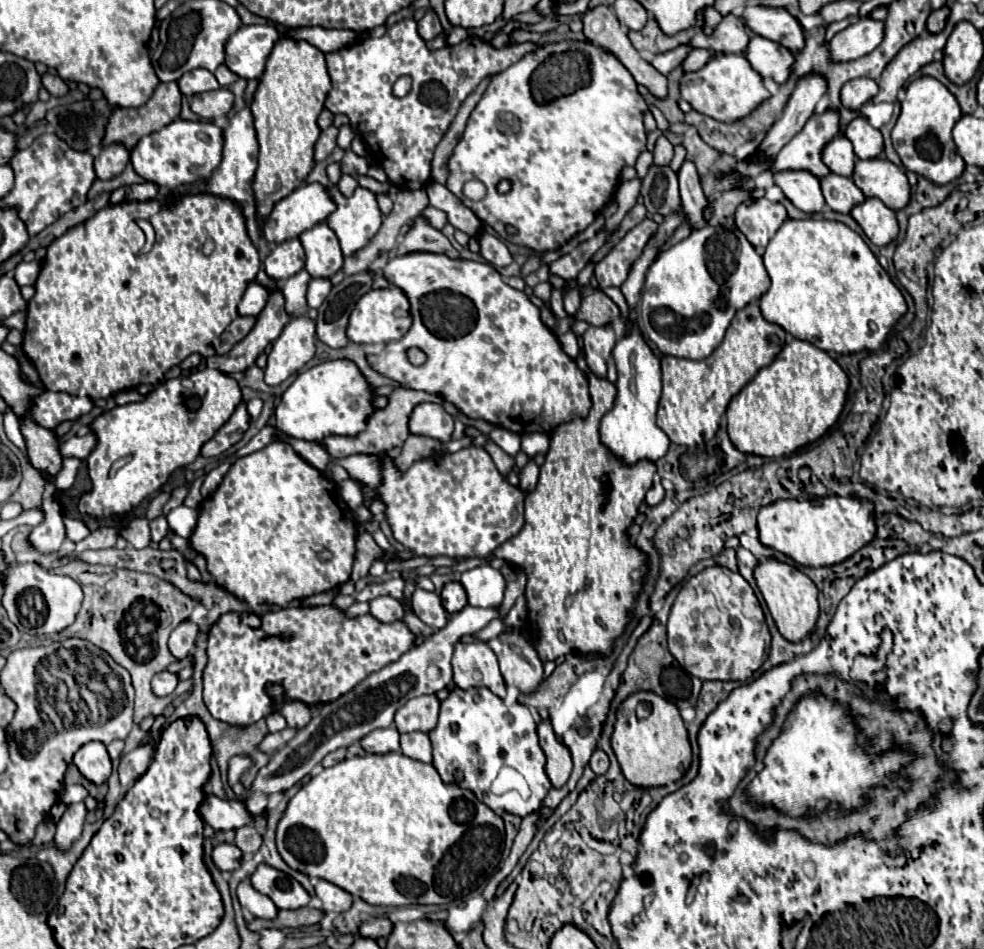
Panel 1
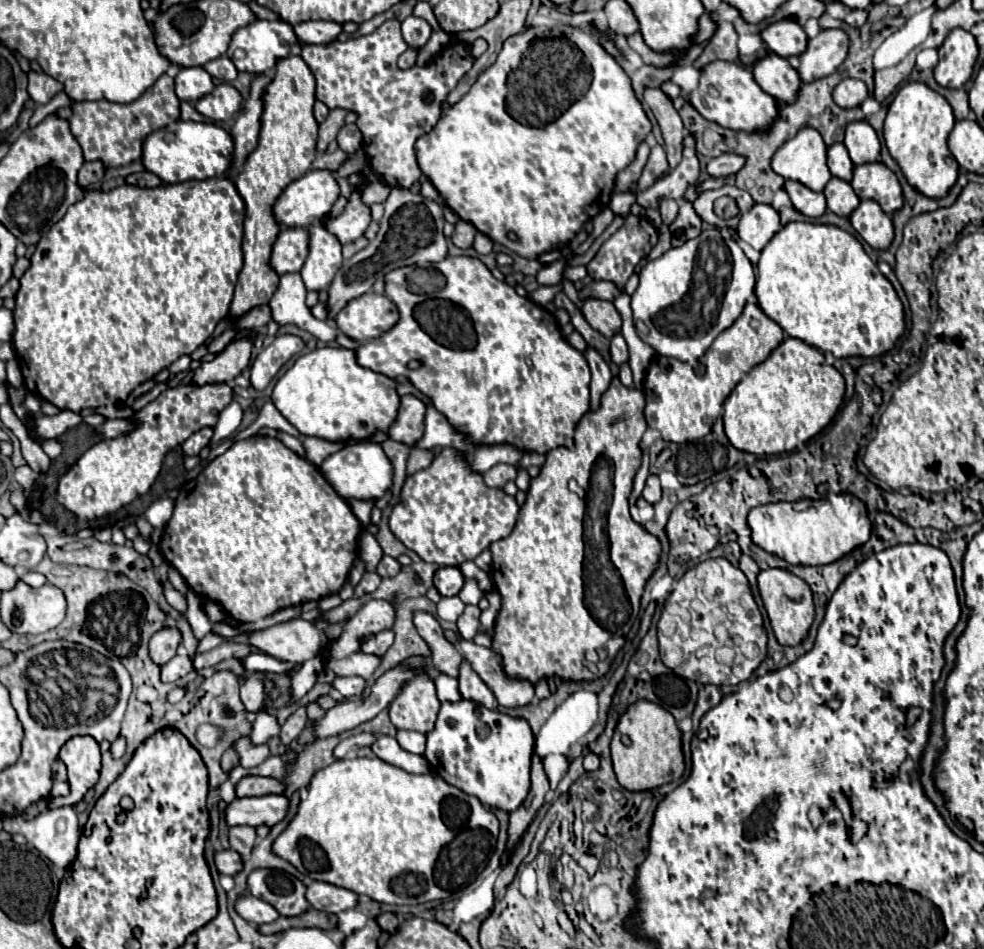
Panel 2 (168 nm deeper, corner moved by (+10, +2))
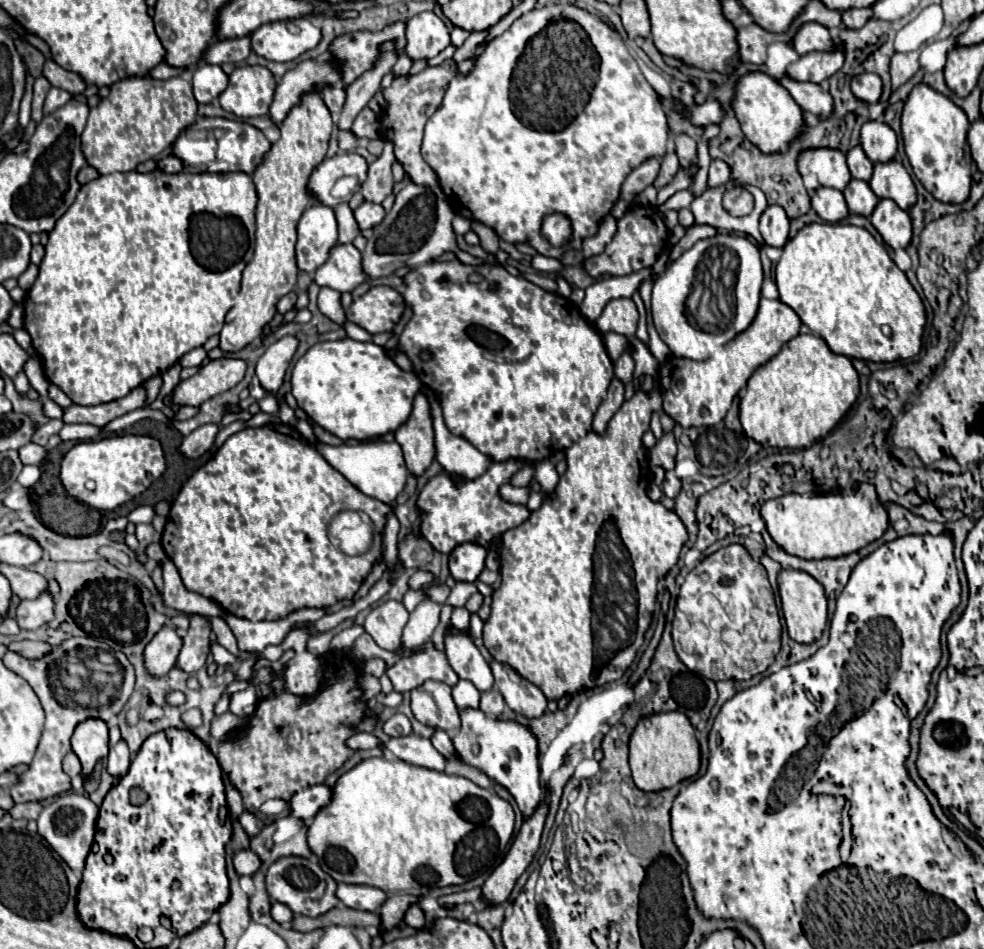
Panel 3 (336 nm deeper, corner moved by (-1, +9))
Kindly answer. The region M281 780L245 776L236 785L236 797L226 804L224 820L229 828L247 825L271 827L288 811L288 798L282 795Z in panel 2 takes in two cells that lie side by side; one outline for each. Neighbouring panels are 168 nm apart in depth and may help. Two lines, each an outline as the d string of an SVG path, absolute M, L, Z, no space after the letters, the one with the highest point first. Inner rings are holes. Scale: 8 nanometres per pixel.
M245 776L236 785L236 797L253 797L268 794L282 794L281 780L267 777Z
M268 794L253 797L235 797L232 803L226 804L224 809L224 820L229 828L247 825L258 827L265 825L271 827L281 821L288 811L288 798L282 794Z

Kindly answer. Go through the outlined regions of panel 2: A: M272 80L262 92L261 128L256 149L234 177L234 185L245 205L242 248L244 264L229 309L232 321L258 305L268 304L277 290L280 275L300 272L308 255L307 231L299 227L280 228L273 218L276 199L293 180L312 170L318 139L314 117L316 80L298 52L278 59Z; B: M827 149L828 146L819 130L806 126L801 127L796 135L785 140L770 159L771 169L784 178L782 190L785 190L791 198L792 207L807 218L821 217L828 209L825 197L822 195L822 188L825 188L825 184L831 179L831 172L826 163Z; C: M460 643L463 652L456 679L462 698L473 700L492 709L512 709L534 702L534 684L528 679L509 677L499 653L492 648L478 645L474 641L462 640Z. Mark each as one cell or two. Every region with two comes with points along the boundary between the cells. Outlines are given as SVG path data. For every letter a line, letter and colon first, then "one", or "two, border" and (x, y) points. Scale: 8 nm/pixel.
A: two, border (280, 228), (268, 258), (268, 264), (279, 275)
B: two, border (784, 180), (787, 178), (798, 180), (813, 190), (821, 192)
C: two, border (462, 656), (469, 661), (472, 668), (489, 687), (501, 708)

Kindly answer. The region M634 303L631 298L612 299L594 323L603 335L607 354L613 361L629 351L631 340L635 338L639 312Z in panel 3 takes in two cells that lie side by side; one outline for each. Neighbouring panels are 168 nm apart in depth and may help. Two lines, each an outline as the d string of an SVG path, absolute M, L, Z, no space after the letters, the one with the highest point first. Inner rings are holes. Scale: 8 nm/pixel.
M625 297L610 300L594 323L599 333L617 332L629 340L635 338L639 312L634 303L631 298Z
M606 332L602 335L607 354L613 361L618 360L623 352L627 352L631 348L631 340L627 336L622 336L617 332Z

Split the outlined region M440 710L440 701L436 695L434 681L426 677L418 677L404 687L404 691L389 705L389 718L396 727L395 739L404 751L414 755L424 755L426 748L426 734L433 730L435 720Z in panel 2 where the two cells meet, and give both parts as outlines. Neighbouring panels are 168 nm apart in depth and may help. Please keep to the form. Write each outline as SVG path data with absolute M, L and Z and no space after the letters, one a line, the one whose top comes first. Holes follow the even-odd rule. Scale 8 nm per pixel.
M418 677L389 705L389 718L398 730L427 734L433 730L440 710L434 681Z
M397 730L397 743L404 751L414 755L424 755L426 748L426 734L411 730Z

